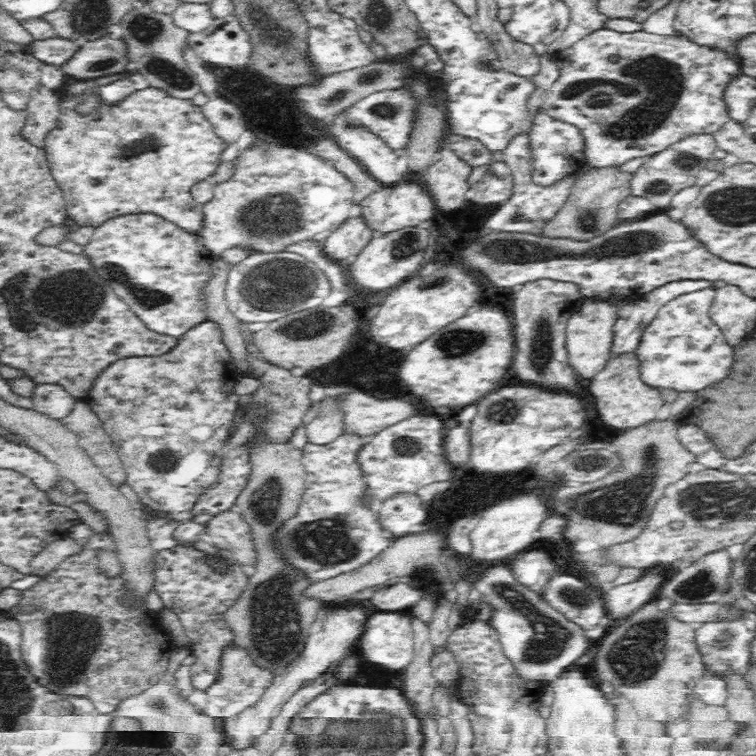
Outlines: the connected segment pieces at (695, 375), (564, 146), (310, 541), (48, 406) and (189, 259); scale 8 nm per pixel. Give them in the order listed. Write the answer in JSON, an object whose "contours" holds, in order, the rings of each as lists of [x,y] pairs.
{"contours":[[[[714,289],[694,292],[664,305],[658,314],[639,329],[639,344],[634,356],[639,363],[639,379],[654,390],[676,390],[680,392],[702,392],[718,386],[726,380],[737,366],[735,347],[730,346],[717,324],[709,318],[709,308],[713,304]]],[[[536,112],[533,127],[528,134],[533,156],[533,181],[544,187],[557,184],[572,170],[577,170],[584,163],[582,160],[582,137],[578,129],[566,123],[560,123],[544,112]]],[[[342,434],[326,446],[316,446],[306,443],[303,448],[301,463],[307,472],[306,488],[301,497],[296,514],[291,518],[282,520],[274,532],[270,532],[270,547],[282,558],[282,566],[290,566],[302,578],[314,583],[315,580],[331,579],[335,576],[360,570],[365,564],[372,562],[386,549],[390,548],[391,539],[378,525],[378,518],[374,509],[362,504],[362,472],[355,462],[358,448],[366,442],[366,439],[356,434]]],[[[39,384],[33,398],[36,411],[57,421],[66,418],[73,411],[75,401],[76,398],[66,389],[55,384]]],[[[124,215],[96,228],[92,239],[85,246],[84,254],[92,259],[94,267],[108,281],[112,291],[148,330],[176,339],[205,320],[196,294],[200,285],[208,280],[206,272],[213,257],[203,248],[203,241],[196,234],[185,232],[156,215]]]]}

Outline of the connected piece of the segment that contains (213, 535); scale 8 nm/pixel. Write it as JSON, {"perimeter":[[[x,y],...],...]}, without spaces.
{"perimeter":[[[232,510],[218,512],[205,522],[206,540],[230,552],[240,565],[255,565],[256,551],[250,525]]]}

